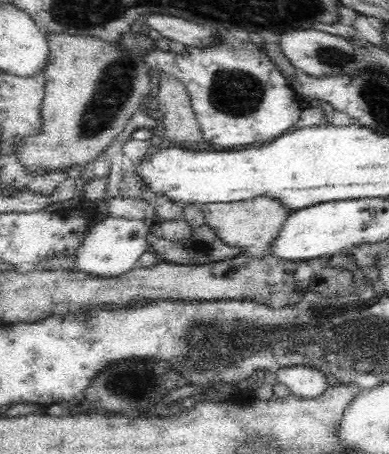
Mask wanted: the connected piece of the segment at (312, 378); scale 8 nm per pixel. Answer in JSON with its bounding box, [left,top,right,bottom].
[276,367,329,400]

